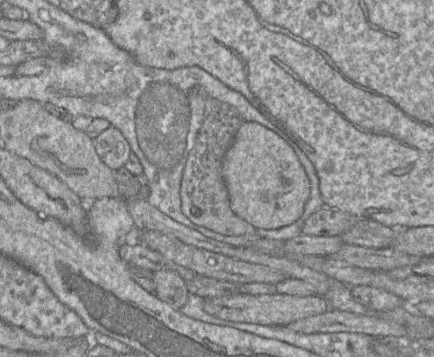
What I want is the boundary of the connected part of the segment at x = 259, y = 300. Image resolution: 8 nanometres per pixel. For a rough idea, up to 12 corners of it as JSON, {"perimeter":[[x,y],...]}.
{"perimeter":[[321,296],[204,298],[220,319],[286,326],[330,309]]}

